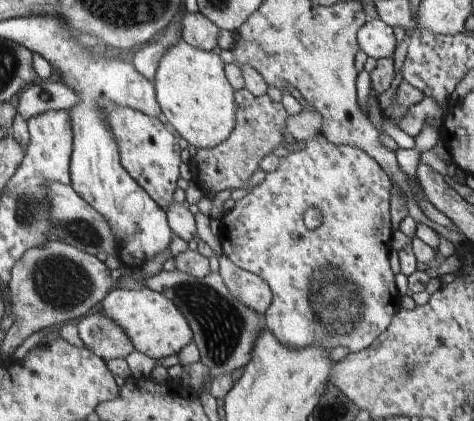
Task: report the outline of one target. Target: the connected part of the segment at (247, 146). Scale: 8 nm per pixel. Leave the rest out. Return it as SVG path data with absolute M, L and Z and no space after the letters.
M247 87L236 93L237 122L233 132L216 147L198 150L190 160L191 174L207 195L223 190L251 189L249 180L259 170L261 160L275 152L275 148L285 140L285 128L289 112L281 101L271 100L267 94L254 95Z

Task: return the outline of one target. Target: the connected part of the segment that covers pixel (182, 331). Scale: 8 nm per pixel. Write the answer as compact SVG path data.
M113 288L101 302L103 314L113 319L133 341L137 351L154 358L178 355L194 341L194 332L183 311L170 298L156 290L145 288Z

